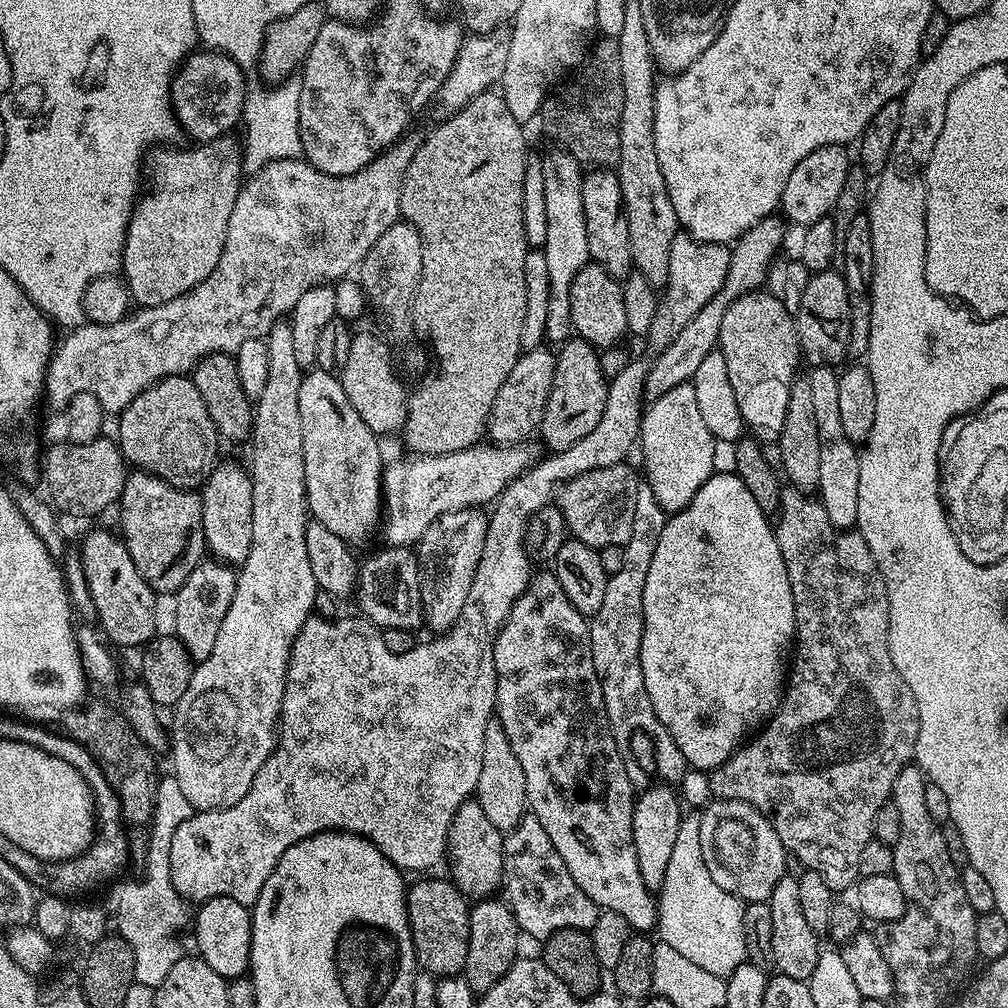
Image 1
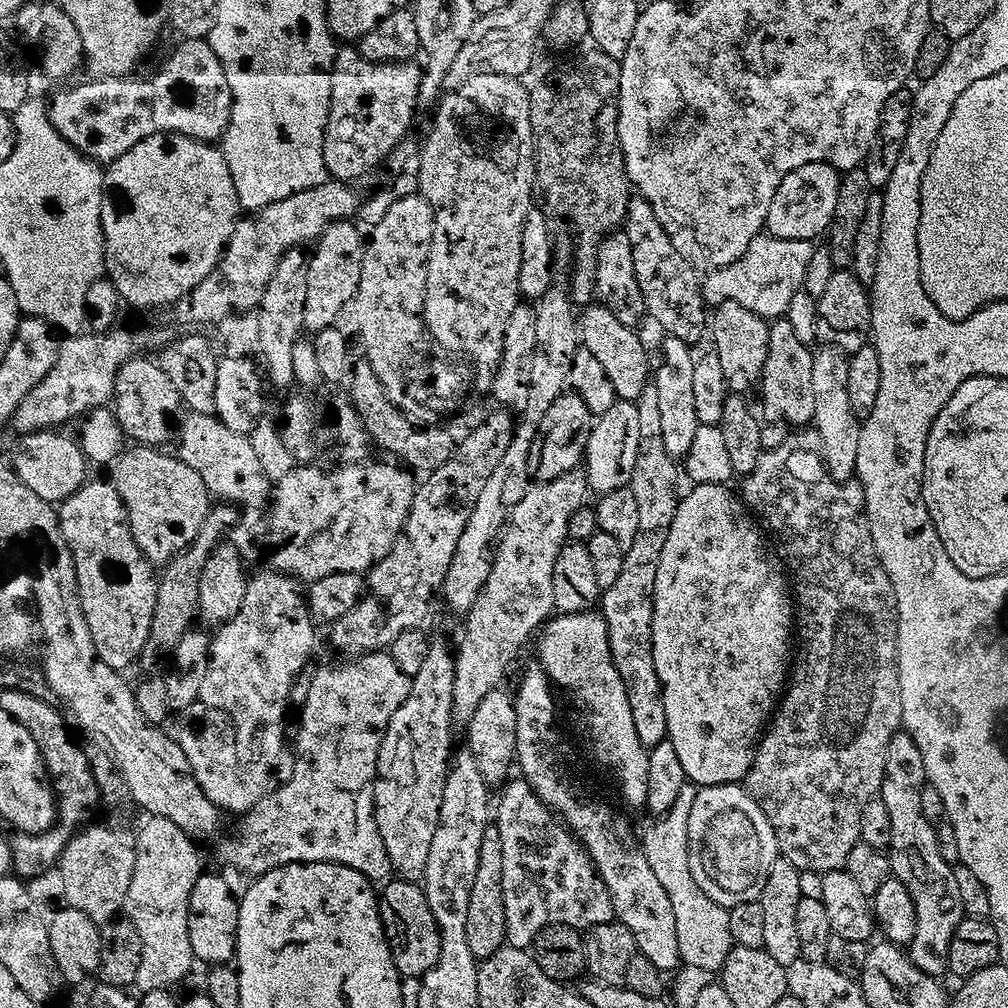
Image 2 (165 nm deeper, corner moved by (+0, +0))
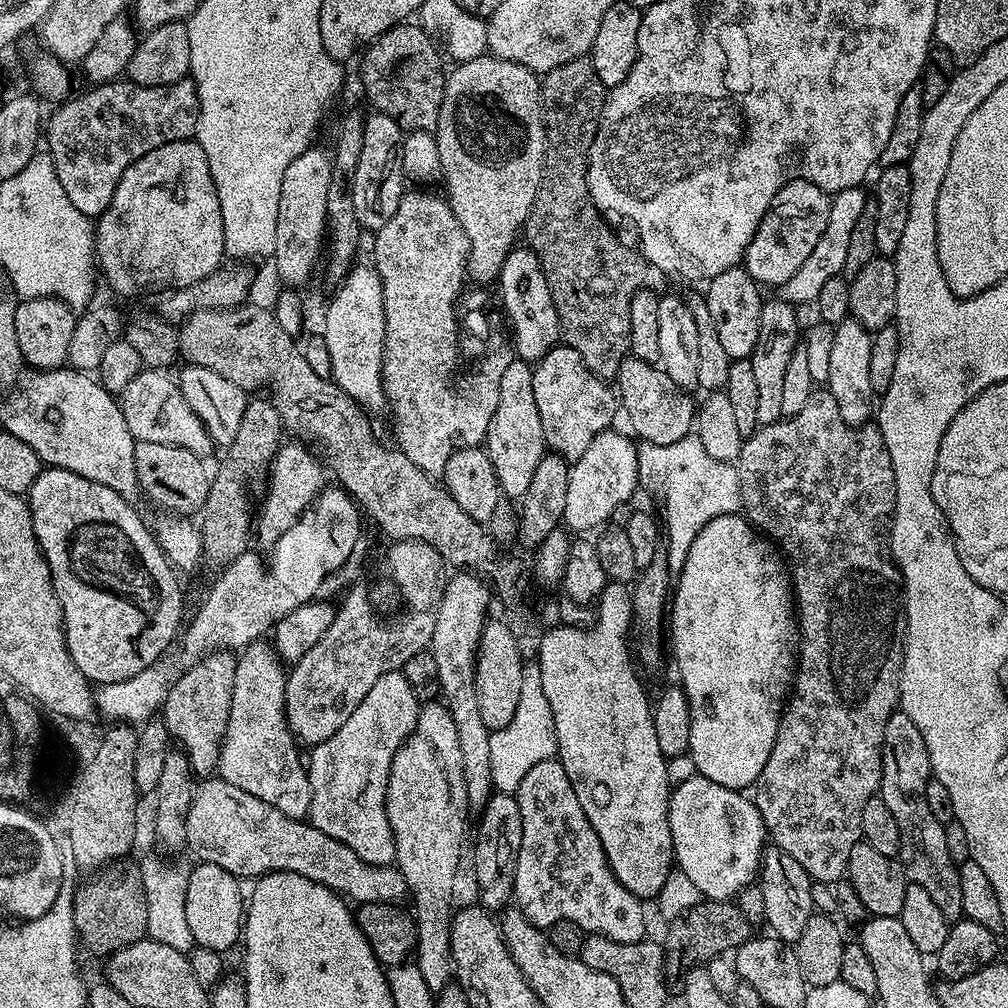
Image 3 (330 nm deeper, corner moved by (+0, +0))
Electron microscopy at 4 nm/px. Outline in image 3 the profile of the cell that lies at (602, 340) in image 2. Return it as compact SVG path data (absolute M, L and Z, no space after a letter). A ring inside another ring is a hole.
M631 354L625 356L614 381L618 393L618 404L628 415L628 424L641 441L655 446L668 446L672 442L686 438L693 431L697 401L692 401L687 391L676 385L674 378L664 373L663 368L647 360L639 360ZM636 432L637 433L636 433ZM640 435L640 436L638 436Z

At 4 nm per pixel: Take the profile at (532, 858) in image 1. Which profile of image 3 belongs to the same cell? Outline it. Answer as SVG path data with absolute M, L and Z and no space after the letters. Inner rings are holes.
M559 759L539 762L524 778L514 793L518 810L522 810L522 846L518 850L518 870L516 871L515 907L535 928L547 930L559 920L574 922L585 934L595 934L614 938L614 942L638 942L645 939L648 924L644 921L641 897L634 895L612 873L602 842L590 826L590 818L578 803L578 794L566 778Z

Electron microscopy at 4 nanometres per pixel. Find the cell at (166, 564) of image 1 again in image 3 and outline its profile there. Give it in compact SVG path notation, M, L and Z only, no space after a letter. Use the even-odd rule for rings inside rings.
M136 441L134 446L134 470L140 483L141 493L152 504L168 514L199 513L208 496L210 472L204 469L201 457L174 445Z

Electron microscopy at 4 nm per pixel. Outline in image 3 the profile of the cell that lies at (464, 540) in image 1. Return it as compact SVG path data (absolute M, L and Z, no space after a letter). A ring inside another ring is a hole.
M428 702L418 714L414 730L396 751L384 786L384 805L390 830L394 834L395 867L408 883L412 904L416 907L415 966L422 972L430 990L439 994L454 980L452 962L452 891L456 888L456 875L460 872L460 855L464 852L464 835L469 835L468 812L470 805L466 794L466 774L462 774L462 746L458 746L458 729L454 727L452 711L443 702Z

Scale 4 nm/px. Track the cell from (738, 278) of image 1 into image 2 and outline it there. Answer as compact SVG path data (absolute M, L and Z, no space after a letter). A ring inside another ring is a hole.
M617 398L610 410L595 417L590 442L584 451L583 467L588 486L593 493L603 494L619 488L627 488L631 482L639 450L639 410L631 400ZM588 467L588 468L587 468Z

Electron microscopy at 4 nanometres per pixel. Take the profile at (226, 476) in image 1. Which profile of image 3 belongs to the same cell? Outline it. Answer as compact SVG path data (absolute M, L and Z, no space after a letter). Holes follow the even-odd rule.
M217 650L208 653L204 659L190 666L177 680L173 680L172 689L164 699L162 719L168 727L168 735L173 741L176 740L185 756L188 757L188 765L197 777L204 778L217 771L220 763L220 743L226 730L226 722L230 712L230 702L234 694L234 674L238 656L232 650Z

